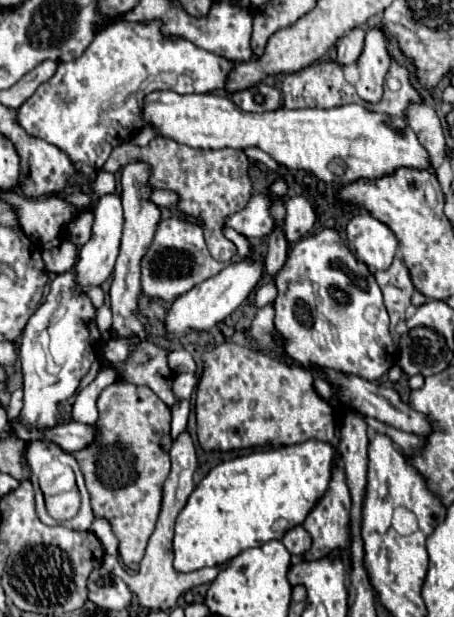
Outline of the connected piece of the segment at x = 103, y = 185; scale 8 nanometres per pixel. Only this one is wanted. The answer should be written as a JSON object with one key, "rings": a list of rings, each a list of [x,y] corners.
{"rings":[[[98,172],[98,178],[94,182],[94,188],[92,188],[92,198],[98,200],[102,194],[112,194],[116,190],[116,184],[114,184],[114,174],[108,174],[108,172]]]}

